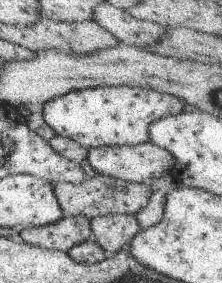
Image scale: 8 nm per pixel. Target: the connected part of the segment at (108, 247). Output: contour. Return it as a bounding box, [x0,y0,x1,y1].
[91,214,141,254]

